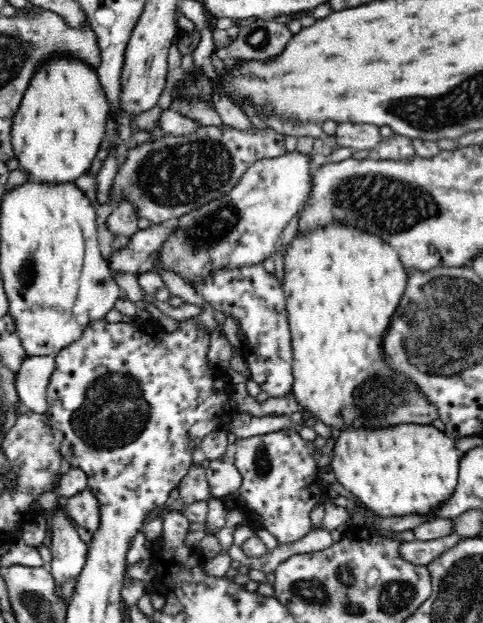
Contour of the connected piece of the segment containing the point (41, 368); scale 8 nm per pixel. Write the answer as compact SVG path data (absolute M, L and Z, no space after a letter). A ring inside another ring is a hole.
M31 356L16 373L16 390L27 410L47 414L47 387L55 367L55 356Z

